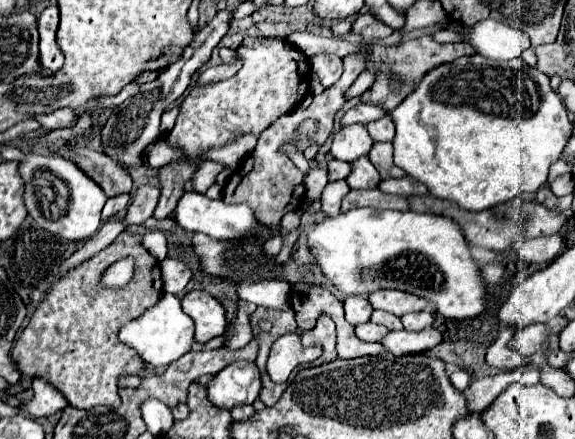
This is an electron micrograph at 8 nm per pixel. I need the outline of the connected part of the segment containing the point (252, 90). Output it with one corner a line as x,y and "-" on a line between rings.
245,37
237,47
237,57
243,61
243,67
231,79
191,89
191,93
183,99
175,127
163,137
167,145
181,149
185,159
173,161
159,169
157,179
161,185
161,197
153,213
155,219
163,219
173,213
185,183
189,183
195,169
205,163
205,151
221,147
247,133
259,135
271,123
275,123
275,119
297,109
303,97
309,93
311,63
303,51
293,47
287,39

